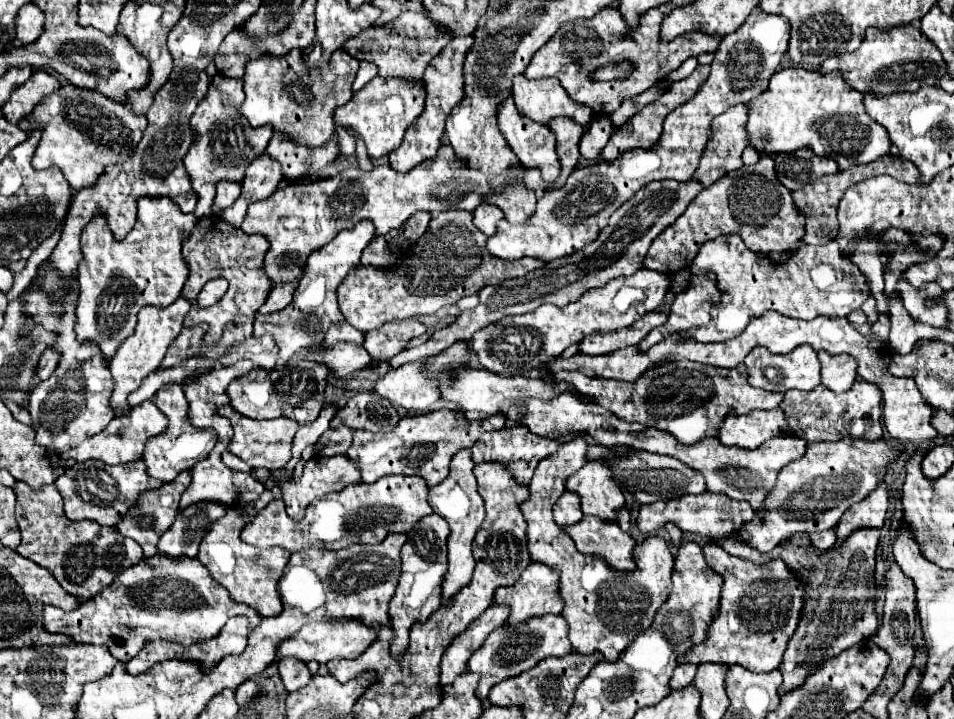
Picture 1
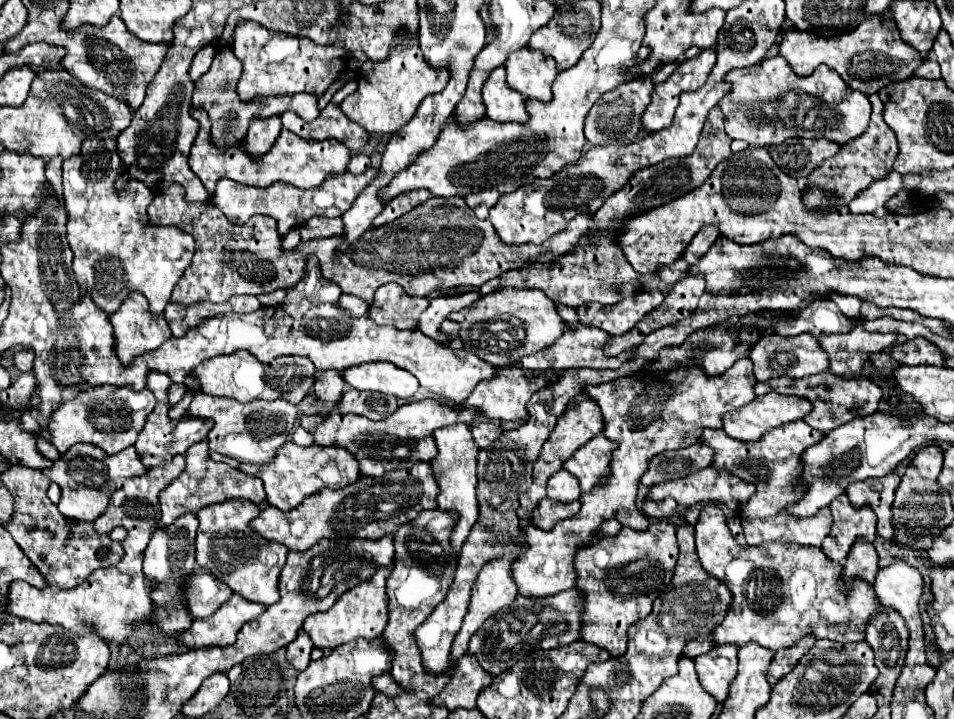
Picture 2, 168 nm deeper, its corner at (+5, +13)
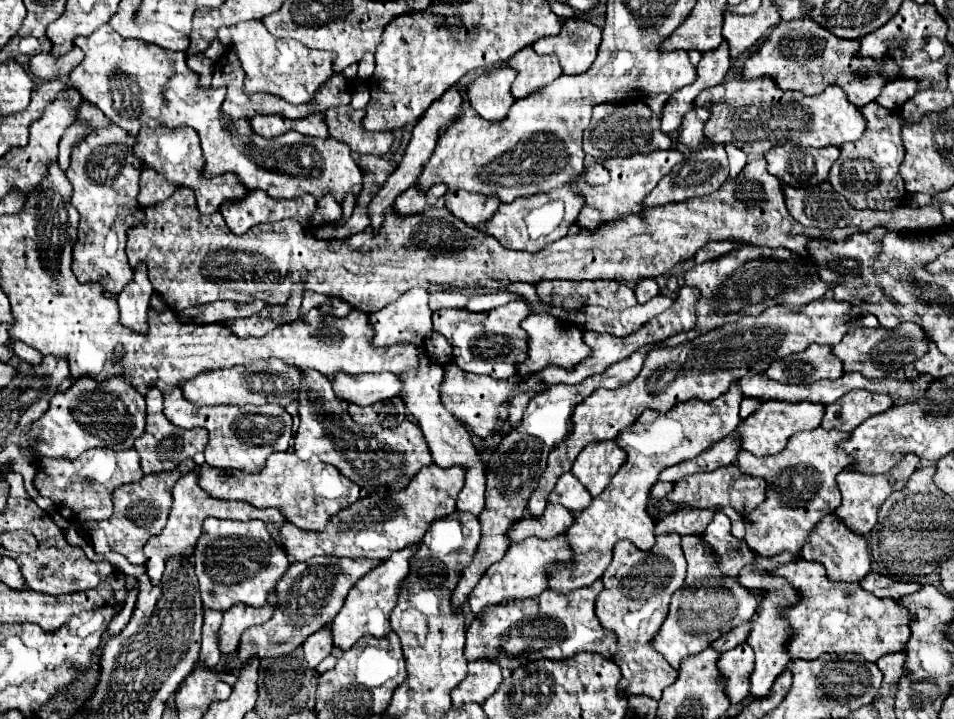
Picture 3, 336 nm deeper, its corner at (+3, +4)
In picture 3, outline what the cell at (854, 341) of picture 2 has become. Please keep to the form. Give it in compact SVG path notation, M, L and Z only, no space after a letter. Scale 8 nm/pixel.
M904 322L894 330L886 330L882 326L850 330L842 338L842 342L836 344L832 350L844 362L844 372L860 372L866 378L884 378L884 366L888 374L908 364L914 364L918 358L922 358L928 352L928 342L930 342L930 336L918 324Z

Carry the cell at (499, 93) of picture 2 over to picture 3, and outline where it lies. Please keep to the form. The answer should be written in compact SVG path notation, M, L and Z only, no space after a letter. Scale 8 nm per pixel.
M500 66L468 82L466 96L474 106L474 110L484 120L498 122L510 110L510 106L514 104L510 92L514 78L516 78L516 70L512 70L510 66Z

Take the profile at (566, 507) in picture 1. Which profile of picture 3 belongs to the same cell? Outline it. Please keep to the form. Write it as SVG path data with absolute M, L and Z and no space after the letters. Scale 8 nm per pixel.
M566 472L558 480L558 484L552 490L552 494L550 494L548 500L552 504L562 504L570 512L580 512L580 510L584 510L584 508L590 506L592 496L590 496L590 492L580 482L576 482L576 478L574 478L572 472Z

